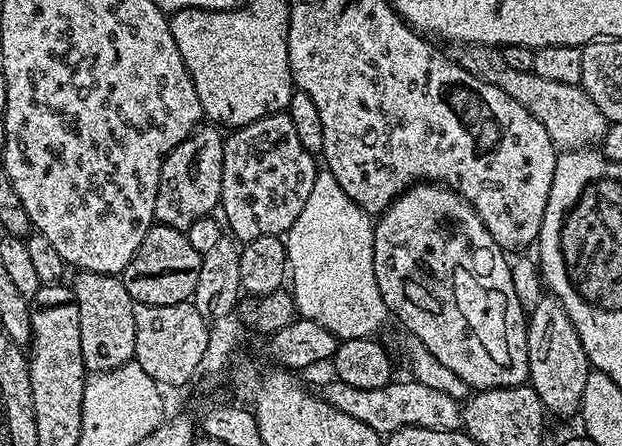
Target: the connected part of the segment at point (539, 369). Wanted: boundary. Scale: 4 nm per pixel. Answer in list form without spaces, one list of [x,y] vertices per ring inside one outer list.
[[[543,297],[535,309],[528,312],[527,326],[527,349],[529,350],[529,377],[528,382],[535,389],[535,393],[541,398],[541,404],[550,416],[573,415],[576,416],[581,410],[581,398],[583,388],[587,386],[587,377],[591,370],[587,353],[583,353],[583,345],[579,341],[579,333],[575,331],[575,325],[571,317],[567,315],[567,309],[558,299]]]

